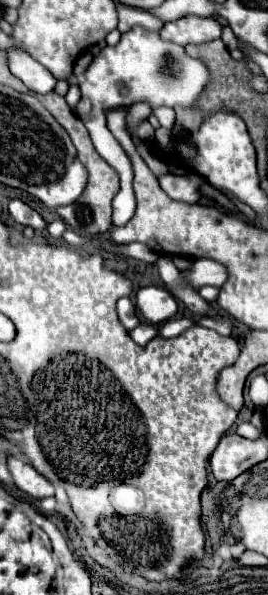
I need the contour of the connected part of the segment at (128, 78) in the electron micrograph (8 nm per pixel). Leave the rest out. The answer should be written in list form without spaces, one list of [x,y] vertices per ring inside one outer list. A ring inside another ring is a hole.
[[[133,27],[121,35],[121,41],[115,47],[103,47],[83,73],[79,81],[81,97],[89,101],[89,115],[83,119],[91,141],[99,155],[119,173],[121,177],[121,191],[113,199],[113,227],[123,227],[135,213],[135,195],[131,187],[131,167],[129,159],[123,155],[121,145],[111,137],[105,115],[111,109],[127,109],[133,103],[149,103],[151,109],[157,107],[197,107],[201,93],[207,89],[211,81],[209,69],[203,61],[193,59],[185,53],[185,49],[177,43],[163,41],[157,31],[149,31],[143,27]],[[127,195],[127,197],[125,197]]]

